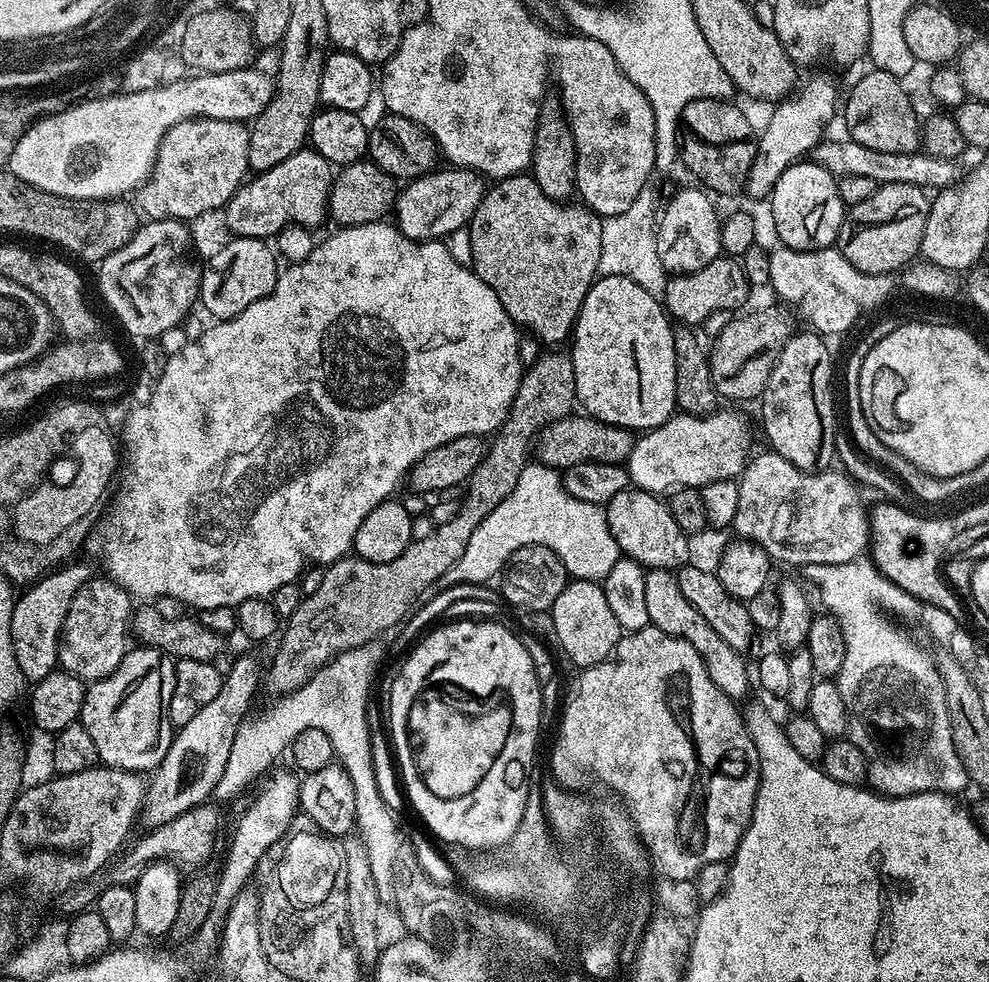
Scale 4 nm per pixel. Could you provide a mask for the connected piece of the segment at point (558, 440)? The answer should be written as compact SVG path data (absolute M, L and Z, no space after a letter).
M573 414L540 429L538 439L534 444L534 452L535 455L536 452L540 455L537 456L539 463L557 470L578 466L578 462L624 464L636 441L637 437L627 428L604 424L587 414Z

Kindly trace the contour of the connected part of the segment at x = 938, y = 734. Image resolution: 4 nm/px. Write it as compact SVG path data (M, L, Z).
M840 600L840 608L832 604L826 612L839 622L846 642L846 662L842 662L842 670L835 676L834 683L848 711L847 739L853 740L864 751L871 787L889 798L923 792L957 794L969 787L966 770L954 750L954 738L950 738L950 714L946 710L946 694L937 661L931 660L923 647L912 648L916 640L907 636L896 620L880 616L876 604L864 604L864 600Z

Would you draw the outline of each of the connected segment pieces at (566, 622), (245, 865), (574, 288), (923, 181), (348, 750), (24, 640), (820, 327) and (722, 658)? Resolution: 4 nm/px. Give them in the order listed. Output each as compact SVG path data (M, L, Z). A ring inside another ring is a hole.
M569 579L550 610L551 616L552 628L556 631L556 640L561 650L568 655L569 662L577 664L580 670L607 660L615 652L622 635L618 618L614 618L606 602L603 587L594 580Z
M273 769L262 786L262 792L248 812L248 816L237 819L226 858L213 887L213 902L234 902L246 883L251 881L256 866L264 852L288 832L288 828L299 811L300 781L288 770Z
M517 174L497 179L485 191L482 202L478 202L478 210L474 210L466 225L470 234L472 271L498 294L498 302L502 302L506 314L510 314L516 325L529 330L548 346L563 345L560 343L571 337L582 302L597 279L599 255L602 254L603 219L591 208L572 203L552 200L542 194L531 175Z
M850 138L821 142L812 149L810 156L815 163L821 164L824 169L839 178L855 174L865 178L874 178L877 186L881 184L913 184L925 190L941 190L947 188L957 179L953 161L939 160L929 156L923 150L910 154L886 154L882 150L870 150Z
M377 638L362 646L352 648L332 657L328 663L312 673L300 688L291 689L281 700L276 700L265 712L249 715L237 727L234 746L227 759L225 773L217 786L221 795L232 795L245 788L248 780L262 768L271 769L280 755L292 747L294 738L302 730L322 730L330 738L335 759L350 774L350 783L354 785L355 835L360 835L359 847L368 859L370 873L377 884L377 894L388 898L392 895L394 870L400 854L400 824L397 813L382 802L378 794L378 778L374 778L374 758L370 754L370 725L368 706L372 692L372 683L376 680L376 671L384 660L383 639Z
M68 562L55 570L39 577L25 592L21 591L16 598L14 614L10 618L10 638L14 642L14 654L18 658L18 666L22 670L25 681L35 682L46 678L46 674L57 671L60 659L60 631L64 629L64 619L78 594L85 583L93 579L94 572L84 564Z
M783 246L769 253L769 287L784 300L798 306L803 316L819 335L828 338L850 329L858 318L881 305L890 297L884 294L887 274L866 274L850 265L839 247L820 248L818 251L794 251Z
M650 568L645 571L644 577L646 578L646 611L650 614L649 625L674 638L682 638L690 642L690 646L698 650L706 666L706 674L710 674L710 682L714 682L714 686L718 686L718 690L722 690L722 694L726 694L732 700L743 701L749 695L747 692L750 664L744 661L745 657L742 653L734 650L734 646L730 646L730 642L726 642L726 638L722 638L722 634L718 634L718 630L714 630L714 626L710 626L710 622L706 622L702 614L698 614L698 610L694 610L694 606L686 600L686 594L682 594L682 589L678 586L675 571Z

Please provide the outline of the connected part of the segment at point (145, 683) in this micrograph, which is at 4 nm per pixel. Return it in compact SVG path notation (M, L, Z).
M136 646L133 652L132 649L125 651L114 674L101 680L93 680L87 685L78 722L94 741L94 750L98 750L101 765L137 774L148 774L157 768L165 758L174 735L173 726L168 720L168 707L174 694L175 677L176 666L173 657L159 652L156 648Z

